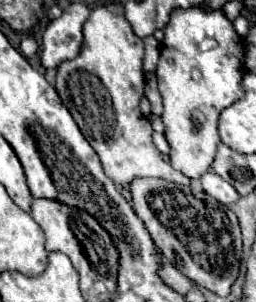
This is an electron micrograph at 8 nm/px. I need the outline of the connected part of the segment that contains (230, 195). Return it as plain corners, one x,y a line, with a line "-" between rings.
206,172
200,178
200,184
202,184
202,188
204,188
206,194
210,194
212,198
216,198
224,206
230,206
230,204
234,204
240,198
240,194
234,190
234,186
230,186
226,180
222,180
214,172

